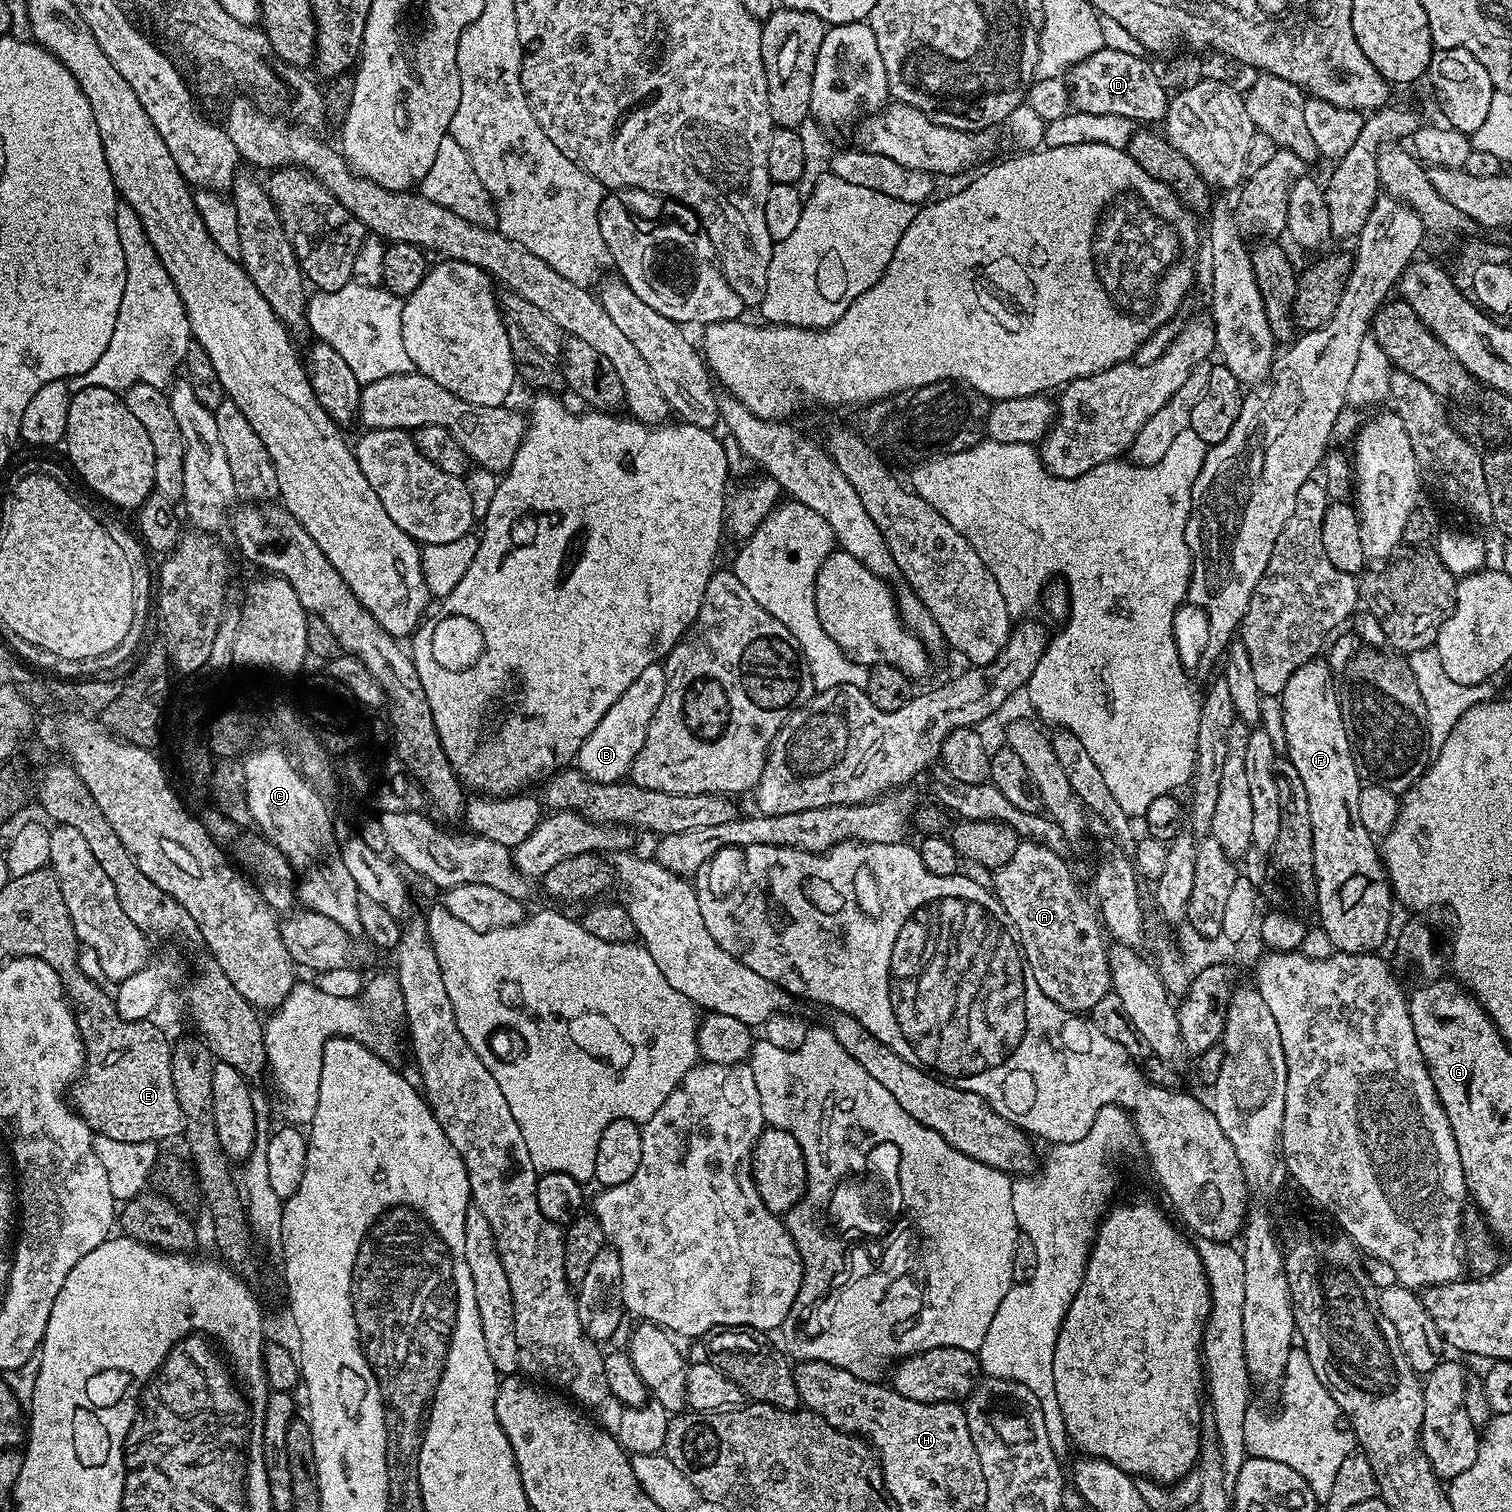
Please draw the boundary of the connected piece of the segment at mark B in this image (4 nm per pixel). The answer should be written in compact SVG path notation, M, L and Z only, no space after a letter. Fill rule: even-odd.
M663 663L646 666L646 670L626 686L626 694L622 694L606 714L602 714L602 722L594 726L590 738L586 738L580 747L575 759L579 772L599 784L621 783L631 773L634 758L638 758L638 750L642 750L642 742L646 742L646 730L650 730L662 694L666 694Z

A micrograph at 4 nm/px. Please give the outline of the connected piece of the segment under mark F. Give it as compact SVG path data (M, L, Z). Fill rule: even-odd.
M1317 658L1306 662L1294 674L1290 674L1285 690L1279 695L1284 715L1287 749L1286 755L1294 762L1294 770L1306 785L1306 798L1310 798L1310 830L1314 834L1314 874L1316 875L1316 896L1320 900L1319 927L1329 935L1333 949L1346 954L1375 953L1388 936L1392 924L1392 904L1394 893L1384 871L1384 861L1378 851L1374 836L1359 821L1359 792L1362 781L1354 766L1352 747L1348 737L1346 712L1342 707L1338 688L1332 685L1333 669L1329 661ZM1300 680L1300 725L1292 713L1292 703L1296 700L1296 687Z

